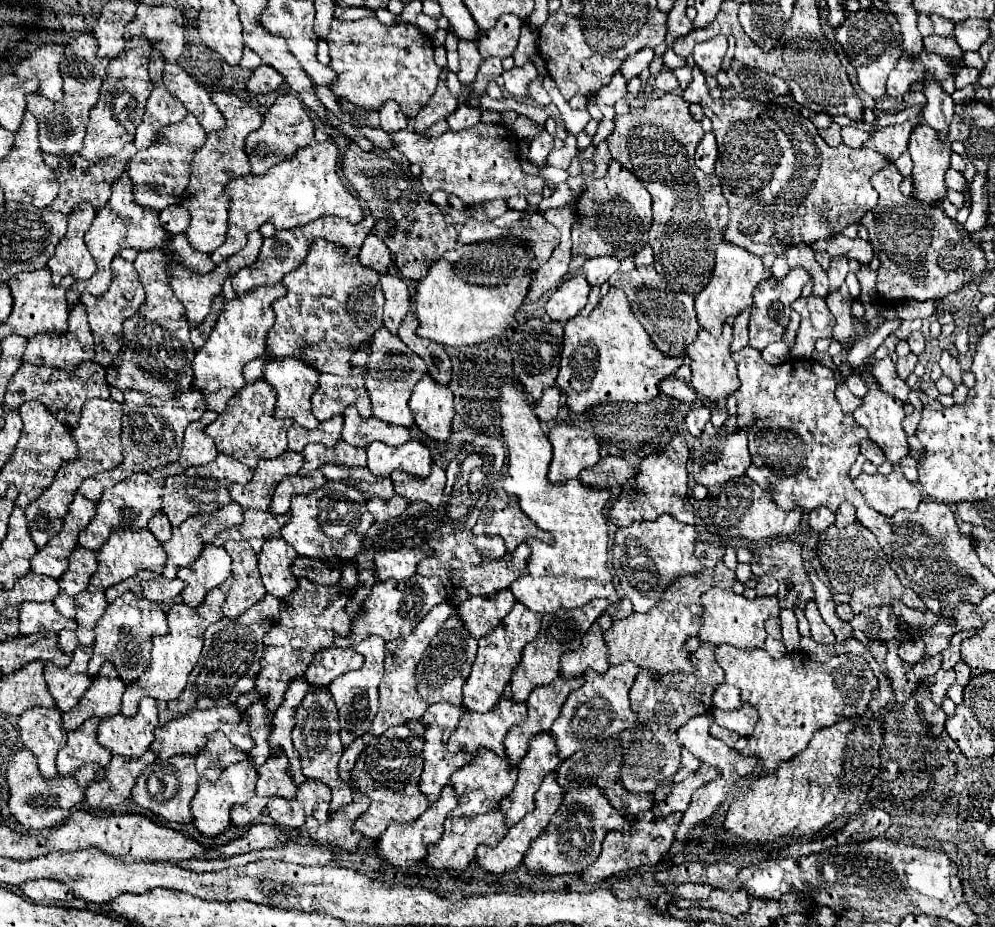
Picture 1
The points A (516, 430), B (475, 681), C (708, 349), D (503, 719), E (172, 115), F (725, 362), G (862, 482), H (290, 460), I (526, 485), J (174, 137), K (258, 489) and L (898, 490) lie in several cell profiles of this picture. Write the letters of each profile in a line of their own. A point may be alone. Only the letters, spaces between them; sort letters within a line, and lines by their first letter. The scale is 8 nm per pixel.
A I
B
C F
D
E
G L
H K
J

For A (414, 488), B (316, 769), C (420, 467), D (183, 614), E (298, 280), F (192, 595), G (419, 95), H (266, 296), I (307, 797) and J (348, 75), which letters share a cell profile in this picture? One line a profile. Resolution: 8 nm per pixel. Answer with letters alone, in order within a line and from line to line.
A
B
C
D
E
F
G J
H
I

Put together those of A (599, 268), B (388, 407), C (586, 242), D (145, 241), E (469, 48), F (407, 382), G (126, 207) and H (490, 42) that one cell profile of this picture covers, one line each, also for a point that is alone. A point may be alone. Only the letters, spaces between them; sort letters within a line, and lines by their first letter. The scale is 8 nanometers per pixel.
A
B F
C
D G
E
H

